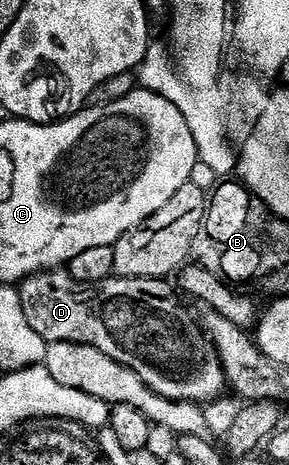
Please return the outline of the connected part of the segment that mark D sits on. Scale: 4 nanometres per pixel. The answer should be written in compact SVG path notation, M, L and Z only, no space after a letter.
M46 271L36 273L33 277L20 282L19 292L23 303L23 315L27 315L31 331L35 331L35 335L39 335L45 342L62 341L95 347L103 351L103 355L111 355L115 363L123 363L123 367L135 371L135 375L139 375L139 379L143 379L143 383L147 383L147 387L151 387L155 395L163 395L163 399L194 403L215 401L227 389L221 360L211 348L194 314L192 317L177 302L178 294L172 284L168 285L169 283L168 280L155 277L114 275L94 285L81 285L68 271Z

